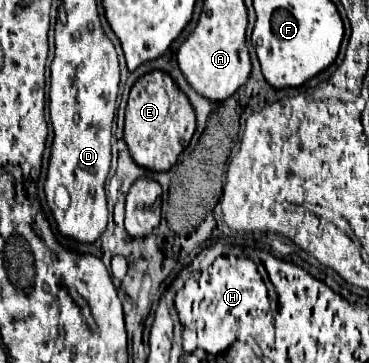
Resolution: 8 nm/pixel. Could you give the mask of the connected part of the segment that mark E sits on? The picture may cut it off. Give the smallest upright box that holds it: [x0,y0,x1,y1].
[125,70,195,170]

